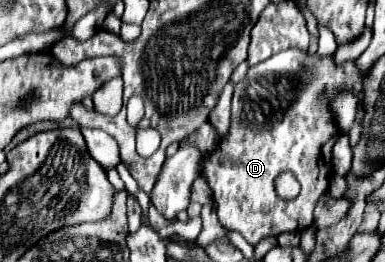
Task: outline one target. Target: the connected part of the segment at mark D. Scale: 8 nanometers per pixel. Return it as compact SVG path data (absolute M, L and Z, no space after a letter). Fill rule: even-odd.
M284 50L280 54L274 54L272 58L252 66L246 78L236 84L232 98L230 134L226 136L226 140L220 140L216 150L202 160L202 176L206 178L212 190L220 222L230 230L238 230L248 244L256 246L260 238L278 236L280 232L302 232L312 224L316 200L328 188L326 174L330 174L330 164L326 162L326 156L330 158L328 152L332 150L340 134L334 122L334 114L330 114L330 108L318 106L316 100L320 92L328 92L332 100L334 94L344 88L354 90L360 98L362 76L358 74L354 62L336 66L332 58L318 60L310 58L306 52L300 50ZM286 170L290 170L302 186L300 194L292 200L280 198L276 194L276 178Z

